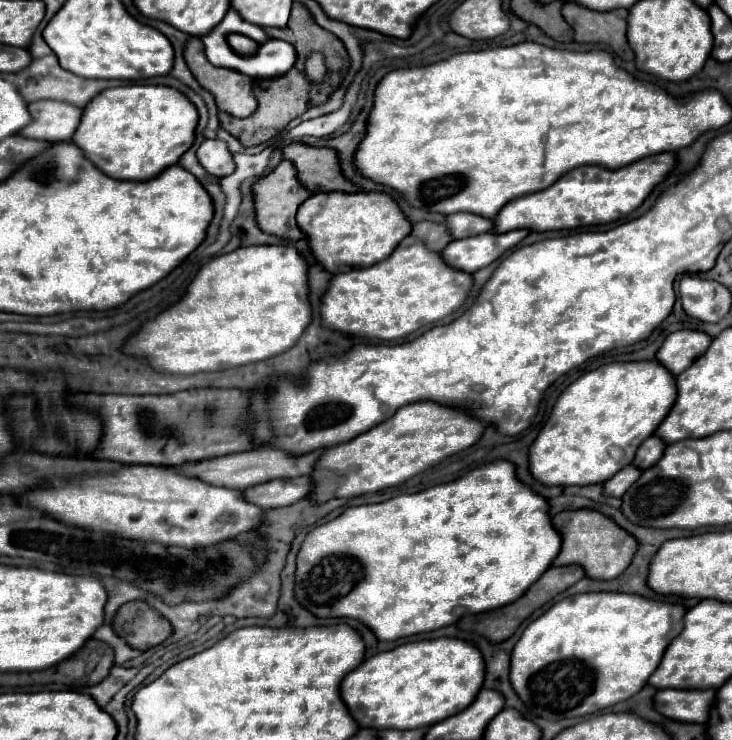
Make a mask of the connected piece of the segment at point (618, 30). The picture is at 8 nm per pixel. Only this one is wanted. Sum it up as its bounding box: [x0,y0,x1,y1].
[562,1,634,59]

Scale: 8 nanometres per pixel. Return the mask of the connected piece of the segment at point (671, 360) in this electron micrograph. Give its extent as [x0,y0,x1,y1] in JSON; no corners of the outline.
[656,329,712,375]

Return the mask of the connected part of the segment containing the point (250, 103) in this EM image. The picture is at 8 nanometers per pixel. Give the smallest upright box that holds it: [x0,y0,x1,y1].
[184,37,258,117]

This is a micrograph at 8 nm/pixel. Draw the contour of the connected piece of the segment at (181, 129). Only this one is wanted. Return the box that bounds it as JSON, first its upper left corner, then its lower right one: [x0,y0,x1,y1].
[72,85,198,181]

